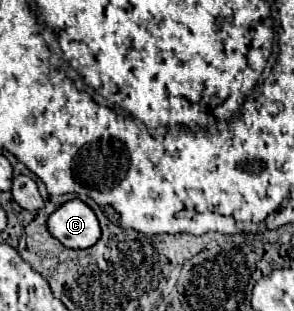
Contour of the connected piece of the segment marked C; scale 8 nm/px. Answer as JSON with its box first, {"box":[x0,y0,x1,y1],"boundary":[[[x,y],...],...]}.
{"box":[49,199,101,249],"boundary":[[[81,199],[67,201],[49,217],[49,231],[65,247],[87,249],[101,237],[101,227],[93,209]]]}

